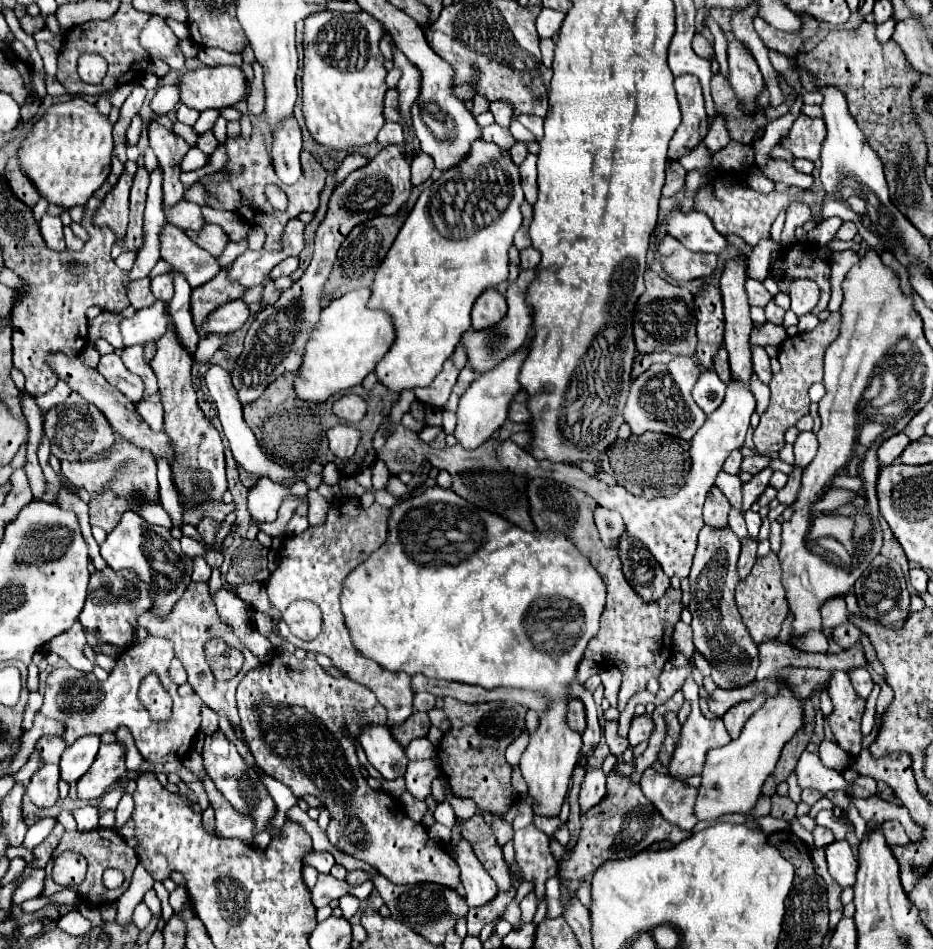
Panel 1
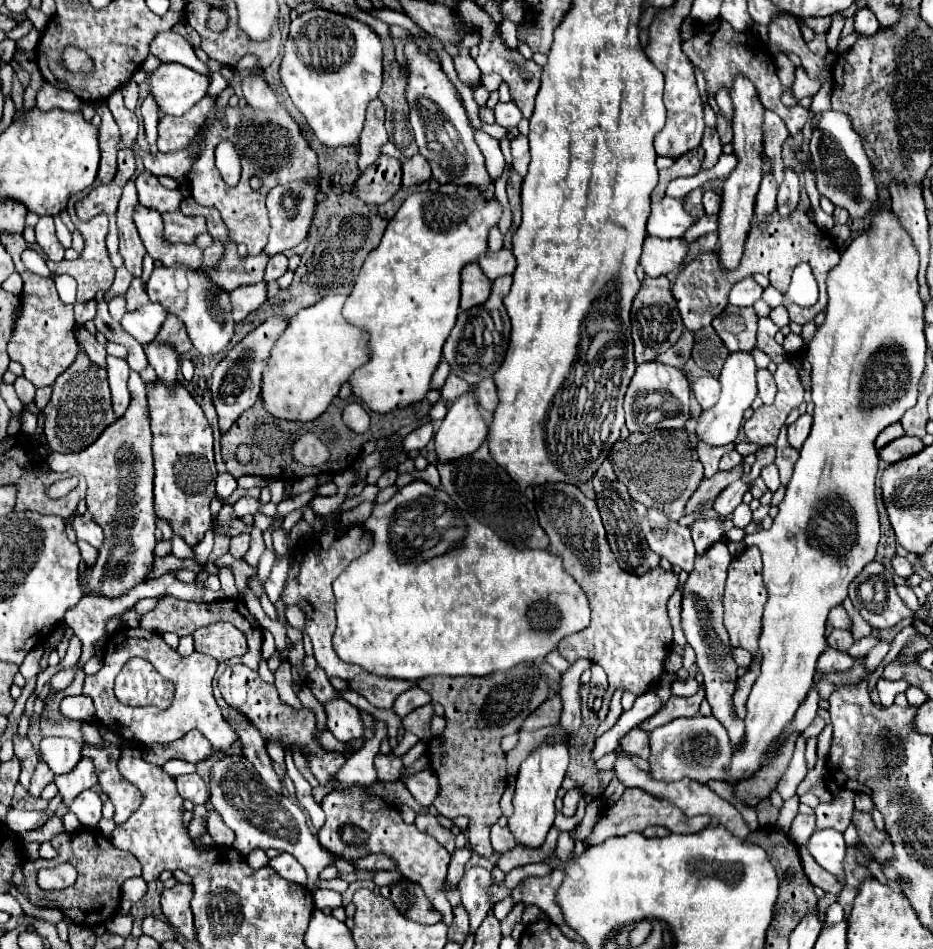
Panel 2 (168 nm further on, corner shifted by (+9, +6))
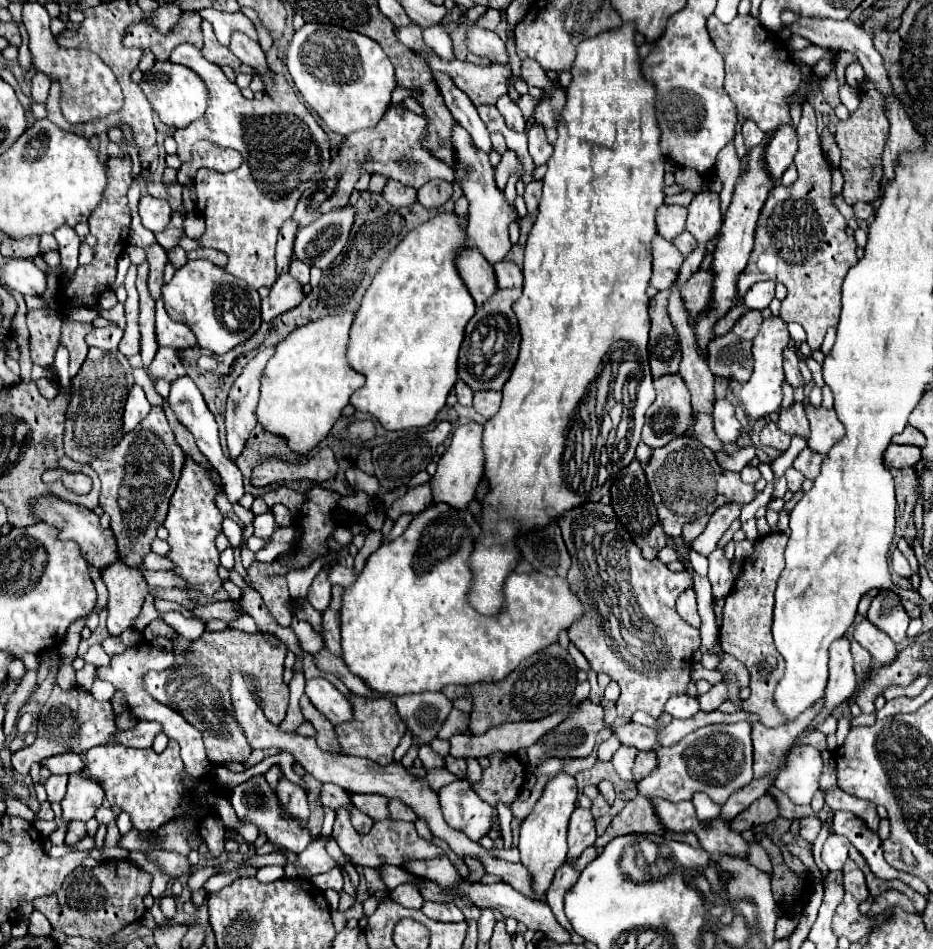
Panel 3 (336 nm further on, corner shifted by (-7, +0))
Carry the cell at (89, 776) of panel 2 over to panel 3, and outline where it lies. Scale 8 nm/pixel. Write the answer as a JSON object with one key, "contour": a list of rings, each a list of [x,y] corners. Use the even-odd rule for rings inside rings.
{"contour":[[[80,773],[70,775],[68,791],[60,801],[62,817],[66,821],[88,821],[94,817],[102,799],[104,789],[100,787],[100,783],[96,783],[96,779],[84,779]]]}

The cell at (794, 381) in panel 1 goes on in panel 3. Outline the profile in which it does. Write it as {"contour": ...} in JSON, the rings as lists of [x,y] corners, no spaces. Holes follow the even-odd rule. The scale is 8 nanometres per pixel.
{"contour":[[[768,423],[760,433],[760,443],[774,447],[774,449],[780,449],[780,451],[786,451],[790,447],[790,435],[782,433],[776,427],[776,423]]]}

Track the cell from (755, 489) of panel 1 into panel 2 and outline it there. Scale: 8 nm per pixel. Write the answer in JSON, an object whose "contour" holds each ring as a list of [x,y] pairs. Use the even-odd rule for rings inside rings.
{"contour":[[[742,479],[734,481],[732,485],[728,485],[728,487],[716,497],[714,509],[716,509],[720,515],[728,517],[728,515],[742,503],[742,497],[744,497],[746,491],[750,491],[748,481],[742,481]]]}

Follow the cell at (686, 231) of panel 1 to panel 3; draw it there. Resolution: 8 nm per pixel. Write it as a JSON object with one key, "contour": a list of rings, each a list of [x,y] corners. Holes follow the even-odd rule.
{"contour":[[[662,205],[656,211],[656,231],[662,235],[666,241],[674,239],[684,231],[686,223],[686,209],[680,205]]]}

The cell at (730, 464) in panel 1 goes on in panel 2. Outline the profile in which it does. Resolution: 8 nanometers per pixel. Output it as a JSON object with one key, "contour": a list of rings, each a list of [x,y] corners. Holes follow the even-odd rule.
{"contour":[[[734,449],[734,451],[726,453],[726,455],[720,459],[720,469],[722,469],[722,471],[728,471],[728,469],[736,467],[740,461],[742,461],[742,457],[740,457],[740,455],[738,455],[738,451]]]}

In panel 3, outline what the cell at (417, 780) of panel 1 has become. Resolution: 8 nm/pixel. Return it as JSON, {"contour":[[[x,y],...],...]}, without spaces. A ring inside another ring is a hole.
{"contour":[[[454,781],[438,791],[444,821],[472,841],[486,837],[494,823],[494,807],[478,799],[468,781]]]}

